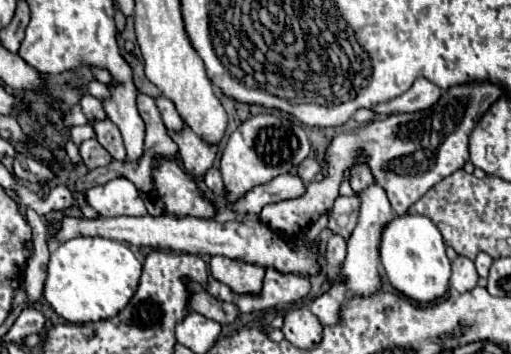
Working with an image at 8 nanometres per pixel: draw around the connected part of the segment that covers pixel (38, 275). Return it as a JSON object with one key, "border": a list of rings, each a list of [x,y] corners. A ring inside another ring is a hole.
{"border":[[[25,209],[27,221],[33,227],[33,253],[27,259],[27,267],[23,273],[23,289],[27,291],[29,301],[41,301],[43,299],[43,283],[45,283],[45,267],[49,261],[49,249],[47,249],[47,225],[45,219],[39,217],[33,209]]]}

